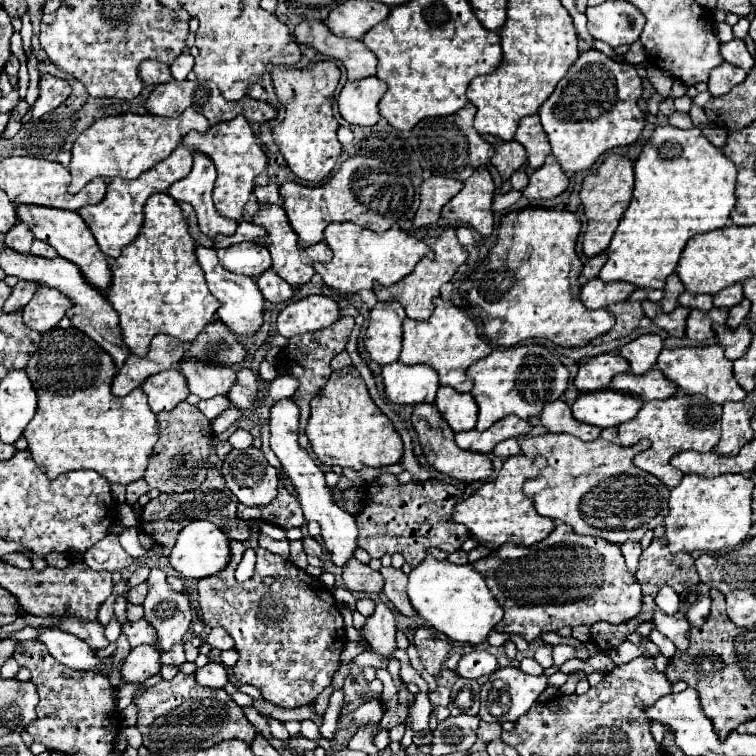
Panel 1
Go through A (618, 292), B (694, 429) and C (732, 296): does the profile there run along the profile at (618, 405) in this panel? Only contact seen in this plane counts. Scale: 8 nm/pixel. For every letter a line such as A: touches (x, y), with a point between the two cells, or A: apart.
A: apart
B: touches (633, 418)
C: apart

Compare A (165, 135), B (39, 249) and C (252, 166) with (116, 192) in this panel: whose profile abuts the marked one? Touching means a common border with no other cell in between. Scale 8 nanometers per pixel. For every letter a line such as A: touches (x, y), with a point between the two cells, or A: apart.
A: touches (144, 171)
B: apart
C: touches (187, 147)

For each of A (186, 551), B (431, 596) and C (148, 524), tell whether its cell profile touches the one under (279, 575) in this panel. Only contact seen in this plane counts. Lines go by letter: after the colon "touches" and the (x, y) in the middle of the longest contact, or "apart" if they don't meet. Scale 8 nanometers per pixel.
A: touches (222, 569)
B: apart
C: touches (247, 538)

